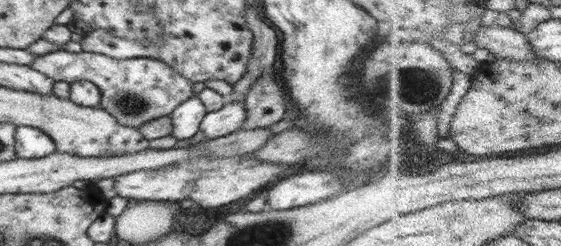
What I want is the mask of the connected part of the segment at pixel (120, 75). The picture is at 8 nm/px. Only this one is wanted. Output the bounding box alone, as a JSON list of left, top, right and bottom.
[29,50,196,129]

